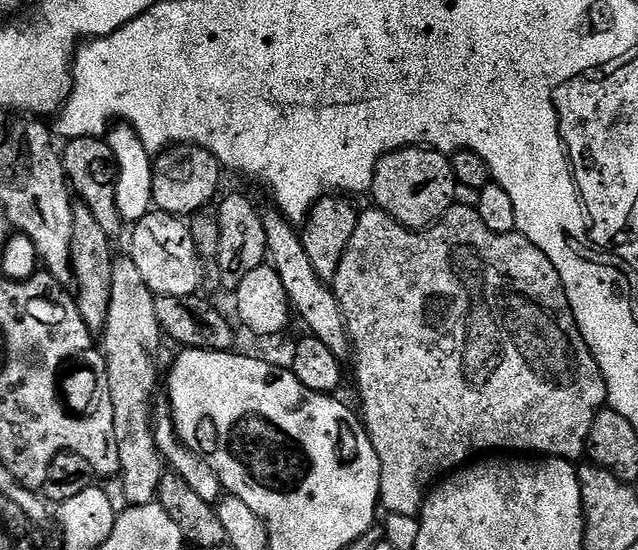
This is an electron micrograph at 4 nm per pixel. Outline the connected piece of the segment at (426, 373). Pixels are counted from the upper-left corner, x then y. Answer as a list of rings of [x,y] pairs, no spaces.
[[[453,203],[452,207],[446,210],[444,217],[437,220],[435,224],[419,230],[404,228],[397,220],[390,218],[390,214],[383,212],[381,208],[375,206],[369,208],[369,212],[361,211],[357,215],[354,234],[350,234],[350,246],[346,246],[346,254],[342,254],[342,262],[338,262],[338,274],[330,281],[330,287],[336,293],[336,301],[340,303],[340,312],[344,316],[344,329],[348,332],[350,356],[356,359],[356,388],[360,391],[358,412],[362,417],[364,429],[368,431],[370,442],[378,454],[378,462],[380,463],[380,508],[385,513],[393,512],[394,514],[419,517],[420,510],[424,507],[425,499],[433,485],[481,454],[539,454],[541,457],[560,456],[563,460],[579,461],[586,452],[590,426],[594,426],[594,418],[600,413],[601,408],[608,403],[608,391],[606,390],[606,382],[602,378],[602,370],[598,366],[594,354],[590,354],[590,346],[586,346],[586,342],[578,330],[578,322],[570,310],[570,302],[566,298],[562,278],[558,278],[558,270],[554,270],[554,262],[550,262],[550,258],[546,258],[546,254],[542,254],[542,250],[538,250],[538,246],[534,246],[534,242],[530,242],[520,232],[494,234],[494,230],[489,230],[482,223],[482,218],[478,218],[474,208],[467,208],[458,203]]]

